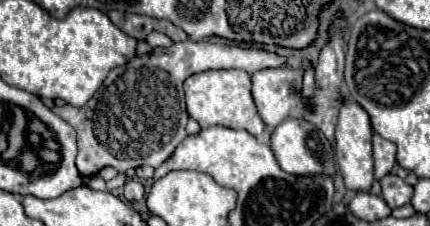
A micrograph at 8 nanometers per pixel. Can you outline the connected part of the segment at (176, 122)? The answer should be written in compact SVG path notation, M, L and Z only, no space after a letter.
M186 40L178 42L172 50L154 50L152 54L132 58L108 74L92 102L82 108L70 104L56 106L54 112L78 132L76 166L80 176L96 176L106 166L114 166L118 172L144 164L158 168L186 138L188 112L182 84L188 76L220 68L240 68L252 74L260 68L278 66L286 66L286 60L272 52Z

